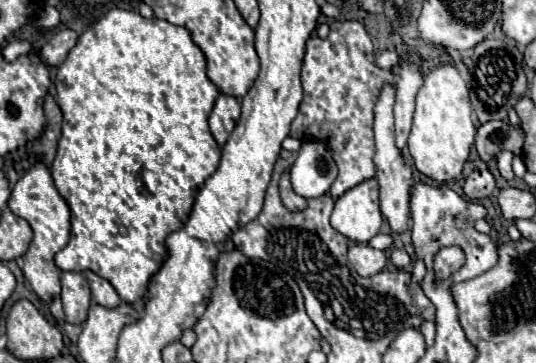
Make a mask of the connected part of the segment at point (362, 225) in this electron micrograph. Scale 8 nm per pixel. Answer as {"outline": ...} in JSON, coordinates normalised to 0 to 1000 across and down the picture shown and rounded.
{"outline":[[[687,493],[627,548],[619,625],[664,669],[687,669],[713,625],[705,499]]]}

